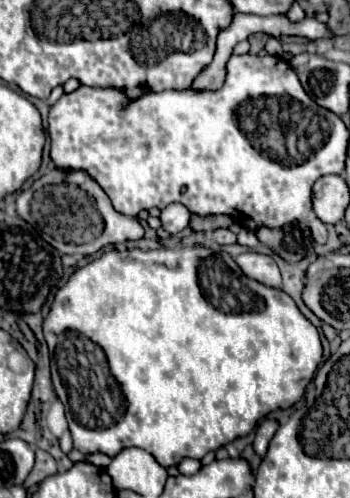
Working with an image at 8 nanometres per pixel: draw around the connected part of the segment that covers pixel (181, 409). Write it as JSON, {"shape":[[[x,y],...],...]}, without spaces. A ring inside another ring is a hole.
{"shape":[[[201,245],[181,247],[181,249],[149,249],[149,251],[143,251],[143,249],[117,251],[117,249],[113,249],[113,251],[103,253],[97,259],[93,259],[85,267],[75,269],[75,273],[71,273],[67,283],[55,293],[49,315],[43,319],[43,335],[45,335],[49,353],[57,365],[57,375],[59,375],[57,393],[61,395],[61,401],[65,405],[65,415],[69,421],[69,431],[73,435],[73,445],[81,453],[85,453],[85,455],[105,453],[109,457],[115,457],[125,447],[141,447],[141,449],[149,451],[157,459],[157,463],[163,467],[179,465],[179,461],[185,457],[201,459],[207,451],[215,451],[221,445],[235,441],[237,437],[245,437],[257,425],[257,419],[261,419],[263,415],[267,415],[269,411],[273,411],[277,407],[287,409],[303,397],[305,387],[311,381],[311,377],[315,375],[315,369],[319,367],[321,355],[323,355],[317,329],[299,313],[297,305],[293,303],[293,299],[287,293],[283,293],[281,289],[265,287],[265,285],[249,279],[239,269],[239,265],[233,261],[233,257],[229,253],[213,251],[213,255],[211,255],[211,251],[213,249],[205,249]],[[93,355],[105,355],[105,361],[93,363]]]}

